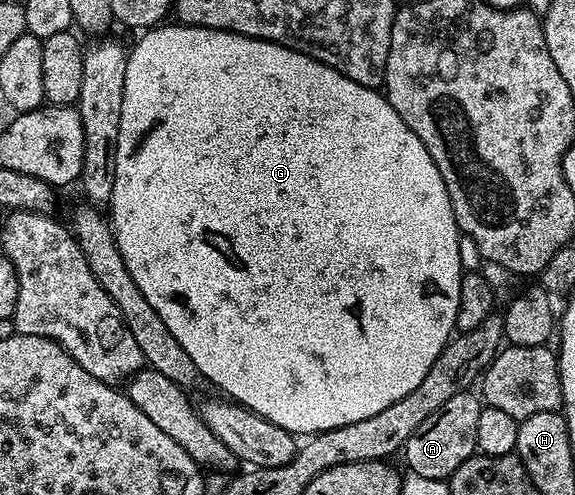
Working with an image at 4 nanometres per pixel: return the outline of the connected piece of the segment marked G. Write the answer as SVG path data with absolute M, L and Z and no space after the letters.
M160 23L160 24L158 24L158 25L156 25L156 26L154 26L154 27L152 27L152 28L150 28L150 29L148 29L148 30L146 30L146 32L144 32L144 33L143 33L143 34L142 34L142 36L140 36L140 37L143 37L143 38L141 38L141 39L140 39L140 41L139 41L139 42L137 42L137 43L136 43L136 45L135 45L135 46L133 46L133 47L132 47L132 46L130 46L130 49L129 49L129 52L128 52L128 54L127 54L127 66L126 66L126 67L125 67L125 99L121 99L121 127L117 127L117 143L116 143L116 144L115 144L115 178L114 178L114 179L113 179L113 195L112 195L112 196L111 196L111 199L110 199L110 202L109 202L109 210L110 210L110 209L111 209L111 213L110 213L110 212L109 212L109 222L110 222L110 226L111 226L111 227L112 227L112 229L113 229L113 230L114 230L114 234L115 234L115 241L116 241L116 245L117 245L117 247L118 247L118 248L119 248L119 249L120 249L120 253L121 253L121 259L123 259L123 260L124 260L124 263L125 263L125 267L127 267L127 268L128 268L128 271L129 271L129 275L131 275L131 276L132 276L132 277L133 277L133 281L134 281L134 282L135 282L135 283L137 283L137 287L139 287L139 288L140 288L140 289L141 289L141 294L142 294L142 295L145 295L145 299L146 299L146 300L147 300L147 302L148 302L148 303L149 303L149 307L153 307L153 311L157 311L157 315L161 315L161 323L165 323L165 327L169 327L169 335L173 335L173 339L177 339L177 343L181 343L181 347L185 347L185 355L189 355L189 359L193 359L193 363L197 363L197 371L198 371L198 372L199 372L199 376L200 376L200 378L202 378L202 380L203 380L203 381L204 381L204 382L206 382L206 381L212 381L212 383L213 383L213 384L215 384L215 385L216 385L216 387L217 387L217 388L219 388L219 389L220 389L220 391L221 391L221 392L223 392L223 393L220 393L220 394L223 394L223 395L226 395L226 396L227 396L227 397L228 397L228 398L230 398L230 400L232 400L232 401L234 401L234 402L236 402L236 403L238 403L238 404L240 404L240 405L243 405L243 406L245 406L245 407L246 407L246 408L247 408L247 409L250 409L250 410L251 410L251 412L252 412L252 413L256 413L256 414L257 414L257 415L258 415L258 416L259 416L259 417L264 417L264 418L265 418L265 419L266 419L266 421L268 421L268 422L269 422L269 423L273 423L273 424L274 424L274 425L276 425L276 426L277 426L277 427L281 427L281 428L282 428L282 429L284 429L284 430L285 430L285 431L289 431L289 432L290 432L290 433L294 433L294 434L296 434L296 435L302 435L302 433L307 433L307 434L303 434L303 435L318 435L318 434L321 434L321 433L324 433L324 432L325 432L325 431L329 431L329 430L330 430L330 429L332 429L332 428L333 428L333 427L345 427L345 426L346 426L346 425L348 425L348 424L349 424L349 423L357 423L357 422L358 422L358 421L360 421L360 420L361 420L361 419L369 419L369 415L377 415L377 414L378 414L378 413L380 413L380 412L381 412L381 411L385 411L385 407L393 407L393 403L397 403L397 402L398 402L398 401L400 401L400 400L401 400L401 399L405 399L405 395L409 395L409 394L410 394L410 393L411 393L411 392L412 392L412 391L413 391L413 387L417 387L417 383L421 383L421 379L425 379L425 375L429 375L429 367L433 367L433 363L437 363L437 355L441 355L441 351L442 351L442 350L443 350L443 348L445 348L445 346L447 346L447 342L448 342L448 341L450 341L450 340L451 340L451 338L452 338L452 336L453 336L453 334L454 334L454 333L455 333L455 332L456 332L456 328L455 328L455 320L456 320L456 319L457 319L457 307L458 307L458 306L459 306L459 304L460 304L460 303L461 303L461 279L462 279L462 278L463 278L463 275L464 275L464 272L465 272L465 266L463 266L463 253L462 253L462 251L461 251L461 250L459 250L459 240L461 240L461 234L460 234L460 231L459 231L459 224L458 224L458 223L457 223L457 219L456 219L456 218L455 218L455 212L454 212L454 211L453 211L453 203L452 203L452 202L451 202L451 200L450 200L450 199L449 199L449 191L448 191L448 190L447 190L447 188L446 188L446 187L445 187L445 179L441 179L441 171L437 171L437 163L433 163L433 159L432 159L432 158L431 158L431 156L430 156L430 155L429 155L429 151L425 151L425 143L421 143L421 139L417 139L417 135L413 135L413 131L412 131L412 130L411 130L411 128L410 128L410 127L409 127L409 126L407 126L407 124L406 124L406 123L405 123L405 119L401 119L401 115L397 115L397 111L393 111L393 107L392 107L392 106L391 106L391 105L390 105L390 103L388 103L388 101L387 101L387 99L386 99L386 96L384 96L384 94L383 94L383 93L382 93L382 92L380 92L380 90L379 90L379 89L370 89L370 88L369 88L369 87L361 87L361 83L353 83L353 79L345 79L345 75L341 75L341 71L333 71L333 67L329 67L329 66L328 66L328 65L326 65L326 64L325 64L325 63L321 63L321 62L320 62L320 61L318 61L318 60L317 60L317 59L313 59L313 58L312 58L312 57L310 57L310 56L309 56L309 55L305 55L305 54L304 54L304 53L302 53L302 52L301 52L301 51L293 51L293 50L292 50L292 49L290 49L290 48L289 48L289 47L285 47L285 46L284 46L284 45L278 45L278 44L277 44L277 43L273 43L273 42L272 42L272 41L266 41L266 40L265 40L265 39L253 39L253 38L252 38L252 37L246 37L246 36L245 36L245 35L241 35L241 34L240 34L240 33L234 33L234 32L233 32L233 31L225 31L225 30L224 30L224 29L210 29L210 28L209 28L209 27L197 27L197 26L196 26L196 25L185 25L185 24L182 24L182 23L174 23L174 24L175 24L175 25L167 25L167 24L168 24L168 23Z

